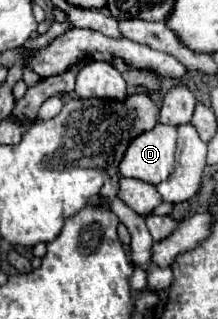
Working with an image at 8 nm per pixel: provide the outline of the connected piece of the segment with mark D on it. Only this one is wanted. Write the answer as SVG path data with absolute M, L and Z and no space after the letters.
M157 122L155 128L139 134L119 164L119 174L149 184L159 184L173 170L177 128Z

